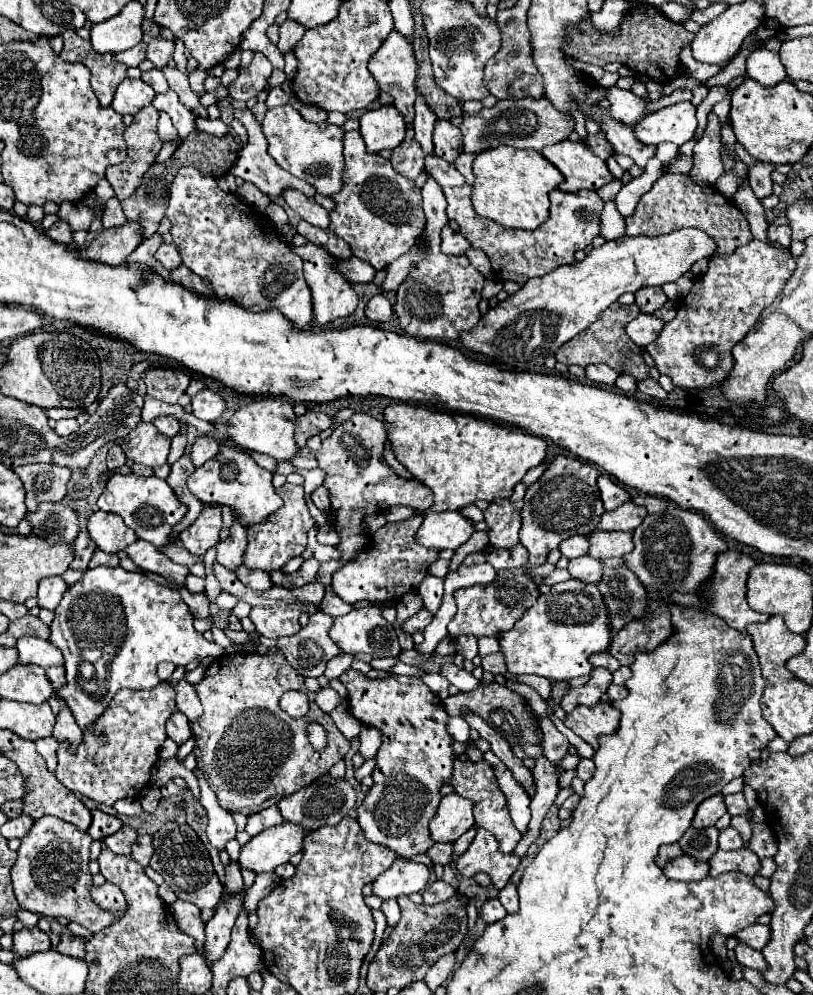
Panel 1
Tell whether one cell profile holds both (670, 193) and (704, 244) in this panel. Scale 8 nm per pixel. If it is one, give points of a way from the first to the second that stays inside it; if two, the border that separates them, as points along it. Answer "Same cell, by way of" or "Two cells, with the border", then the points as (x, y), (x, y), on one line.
Two cells, with the border (626, 236), (657, 237), (658, 235), (673, 233), (678, 229), (698, 228), (708, 233), (716, 241), (716, 254)

